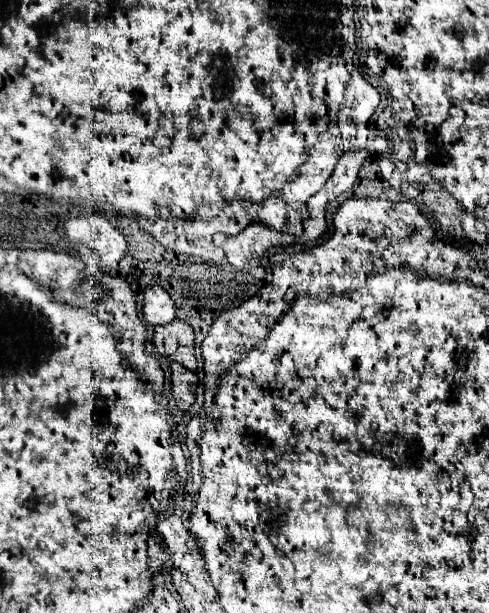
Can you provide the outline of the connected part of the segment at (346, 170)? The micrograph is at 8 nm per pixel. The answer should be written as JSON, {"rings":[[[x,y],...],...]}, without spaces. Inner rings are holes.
{"rings":[[[354,150],[354,152],[346,152],[338,160],[336,170],[334,170],[332,178],[326,184],[326,192],[328,192],[330,200],[334,200],[336,196],[340,196],[348,188],[352,188],[352,184],[358,178],[358,172],[360,172],[360,168],[364,164],[364,158],[366,158],[364,150]]]}

